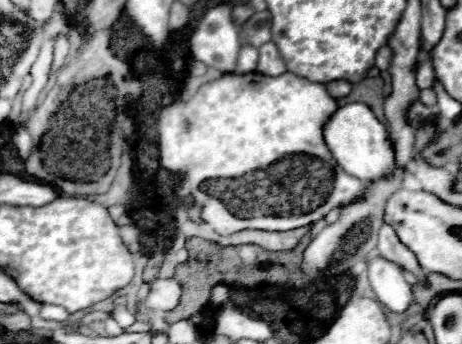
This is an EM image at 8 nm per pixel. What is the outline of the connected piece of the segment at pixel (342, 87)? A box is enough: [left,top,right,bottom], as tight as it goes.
[327,80,351,98]

